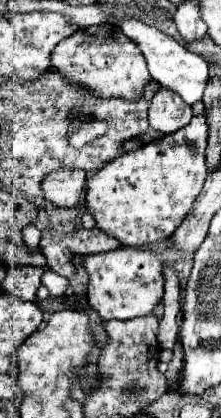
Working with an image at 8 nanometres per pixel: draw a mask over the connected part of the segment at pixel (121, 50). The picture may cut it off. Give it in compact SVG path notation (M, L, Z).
M116 25L80 29L54 49L50 65L68 83L82 87L84 93L90 93L98 99L118 97L124 101L138 101L144 97L144 87L150 81L150 73L140 49Z

